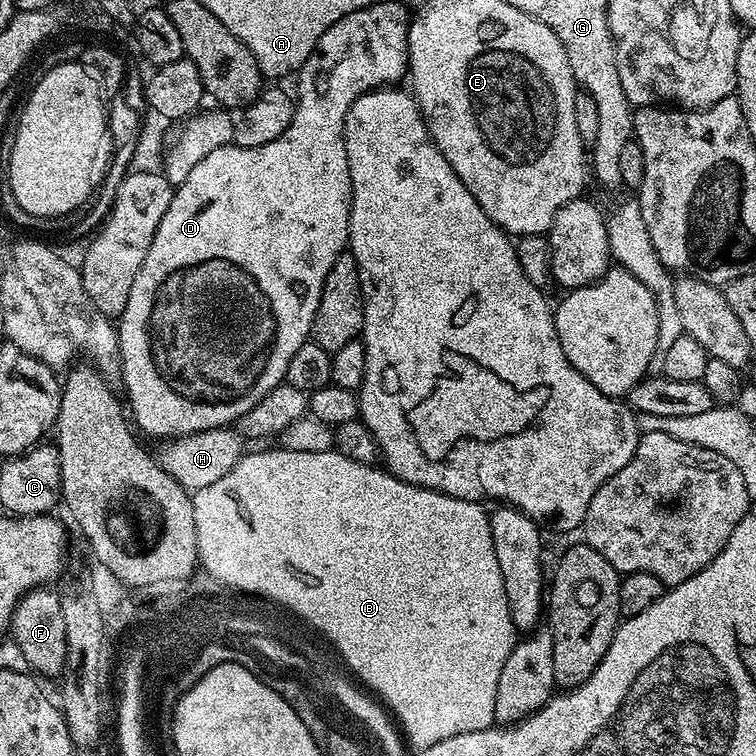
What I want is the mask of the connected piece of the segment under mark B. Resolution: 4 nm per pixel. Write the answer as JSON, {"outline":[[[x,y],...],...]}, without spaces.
{"outline":[[[277,446],[269,452],[251,452],[241,456],[230,474],[222,474],[218,482],[210,482],[210,486],[195,489],[196,522],[198,534],[202,538],[204,565],[212,568],[215,575],[229,578],[230,582],[263,588],[269,594],[276,594],[277,600],[284,599],[291,602],[293,607],[306,610],[306,614],[316,619],[316,624],[321,624],[324,632],[332,636],[332,640],[338,641],[340,648],[346,649],[344,657],[353,659],[351,673],[360,674],[367,686],[388,703],[387,711],[397,721],[400,719],[404,723],[403,735],[407,743],[412,743],[417,750],[429,748],[458,734],[493,727],[498,678],[502,674],[502,666],[506,666],[506,658],[510,658],[518,633],[512,625],[510,606],[506,606],[506,586],[502,582],[502,570],[498,570],[498,554],[494,554],[489,513],[483,512],[475,500],[459,500],[447,496],[445,492],[435,492],[411,484],[391,476],[383,467],[346,458],[335,450],[307,452]]]}

